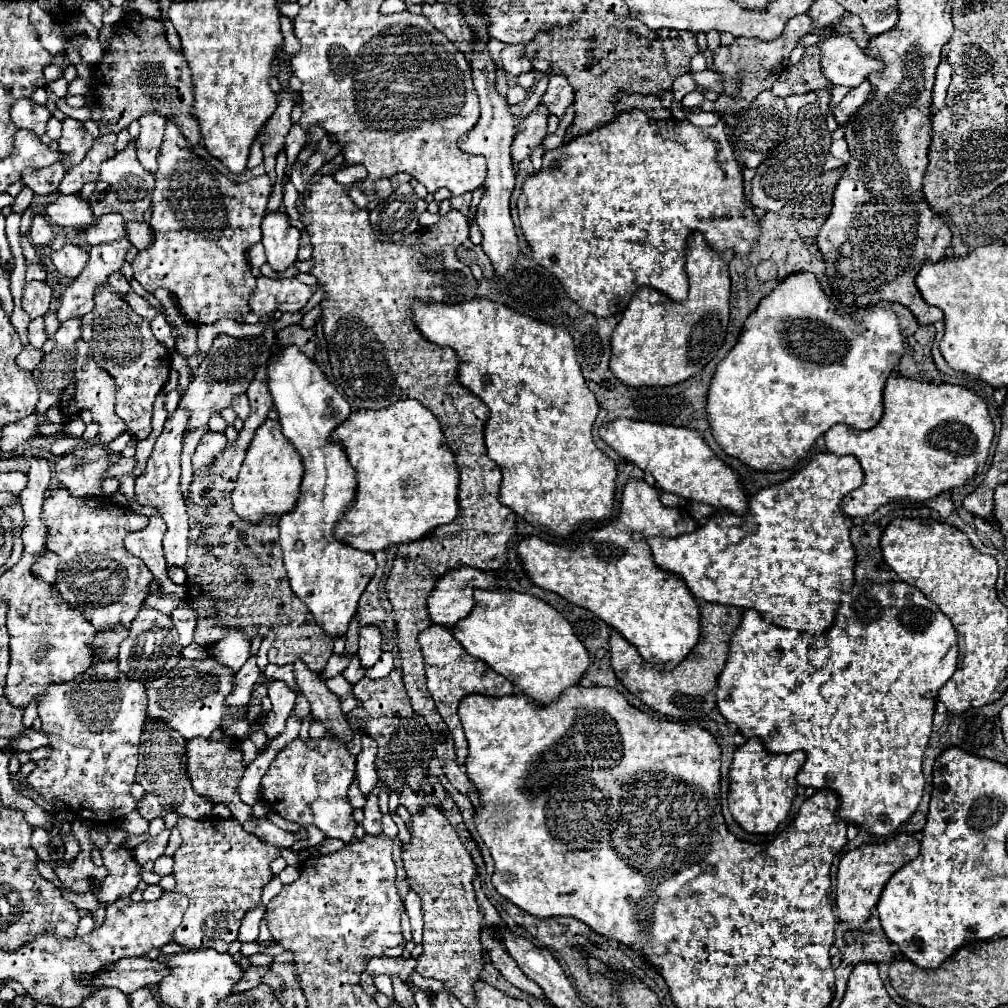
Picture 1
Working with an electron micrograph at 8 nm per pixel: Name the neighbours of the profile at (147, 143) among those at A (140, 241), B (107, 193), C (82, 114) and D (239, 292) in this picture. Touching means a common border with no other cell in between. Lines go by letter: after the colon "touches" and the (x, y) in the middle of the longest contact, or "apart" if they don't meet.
A: apart
B: touches (140, 162)
C: apart
D: touches (159, 147)

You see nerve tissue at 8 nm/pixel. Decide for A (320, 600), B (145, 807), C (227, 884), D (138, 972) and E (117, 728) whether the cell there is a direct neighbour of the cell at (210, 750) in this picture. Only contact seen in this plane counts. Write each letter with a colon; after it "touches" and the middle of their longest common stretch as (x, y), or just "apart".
A: apart
B: apart
C: touches (242, 825)
D: apart
E: apart

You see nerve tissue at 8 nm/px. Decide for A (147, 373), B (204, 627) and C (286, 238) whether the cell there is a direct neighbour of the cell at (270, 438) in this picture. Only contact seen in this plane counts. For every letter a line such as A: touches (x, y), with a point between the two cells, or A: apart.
A: apart
B: touches (243, 519)
C: apart

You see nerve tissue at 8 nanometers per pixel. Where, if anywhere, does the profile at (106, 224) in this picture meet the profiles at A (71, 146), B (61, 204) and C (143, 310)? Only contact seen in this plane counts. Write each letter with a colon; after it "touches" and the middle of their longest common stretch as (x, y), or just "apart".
A: apart
B: touches (89, 225)
C: apart

